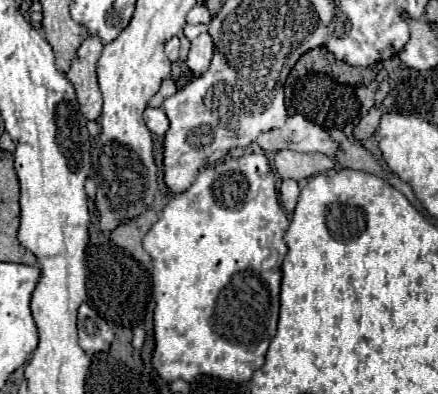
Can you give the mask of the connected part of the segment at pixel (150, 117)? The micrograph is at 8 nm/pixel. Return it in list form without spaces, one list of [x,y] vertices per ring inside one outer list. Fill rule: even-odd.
[[[147,106],[145,112],[143,112],[143,120],[145,120],[147,128],[157,136],[163,136],[167,132],[167,128],[169,128],[169,120],[167,120],[167,116],[165,116],[165,112],[161,108]]]

